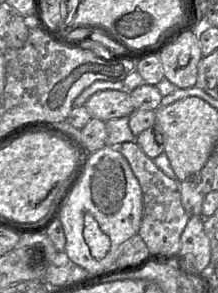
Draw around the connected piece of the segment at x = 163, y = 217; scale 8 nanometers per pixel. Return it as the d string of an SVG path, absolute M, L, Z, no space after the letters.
M135 141L111 147L125 157L141 186L143 216L138 235L144 240L150 253L177 255L181 247L181 234L190 218L182 205L180 181L165 175Z

